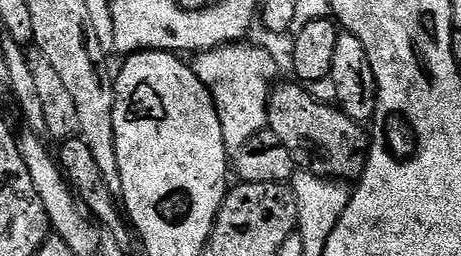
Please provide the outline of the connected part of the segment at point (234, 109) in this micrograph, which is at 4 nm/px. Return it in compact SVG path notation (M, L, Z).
M235 42L221 48L214 48L211 52L200 52L193 57L194 73L210 92L218 117L221 118L221 129L224 133L226 153L235 157L248 139L256 133L265 131L267 127L267 106L269 91L245 90L242 87L242 76L274 76L278 72L278 64L262 48L257 48L249 42Z

